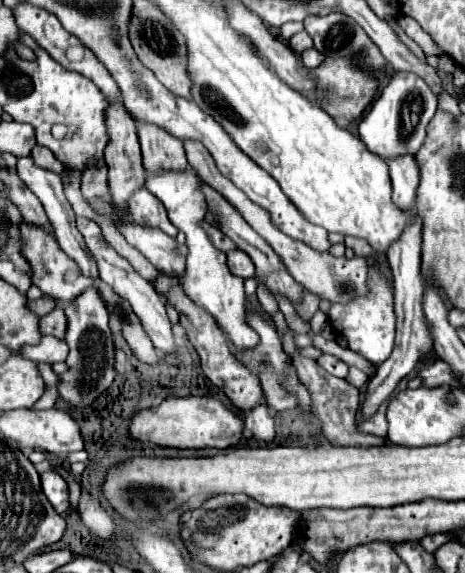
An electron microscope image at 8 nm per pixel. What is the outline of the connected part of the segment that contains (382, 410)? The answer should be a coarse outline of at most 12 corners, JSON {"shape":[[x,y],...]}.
{"shape":[[400,388],[380,406],[374,420],[360,422],[358,428],[374,436],[386,438],[388,423],[387,406],[400,392]]}

